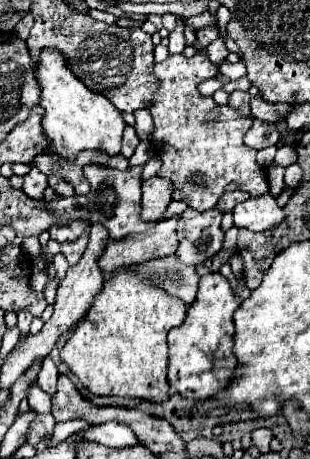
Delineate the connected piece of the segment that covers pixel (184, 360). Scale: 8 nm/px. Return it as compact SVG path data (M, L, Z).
M208 273L200 279L198 297L190 305L186 321L168 333L168 383L174 393L186 399L206 401L228 387L230 373L234 373L234 321L232 313L238 309L236 297L228 281L220 273Z

